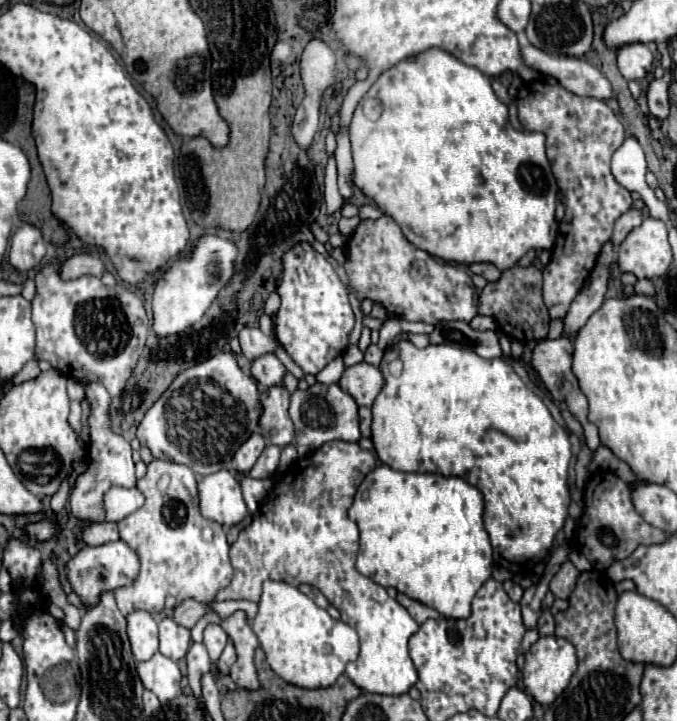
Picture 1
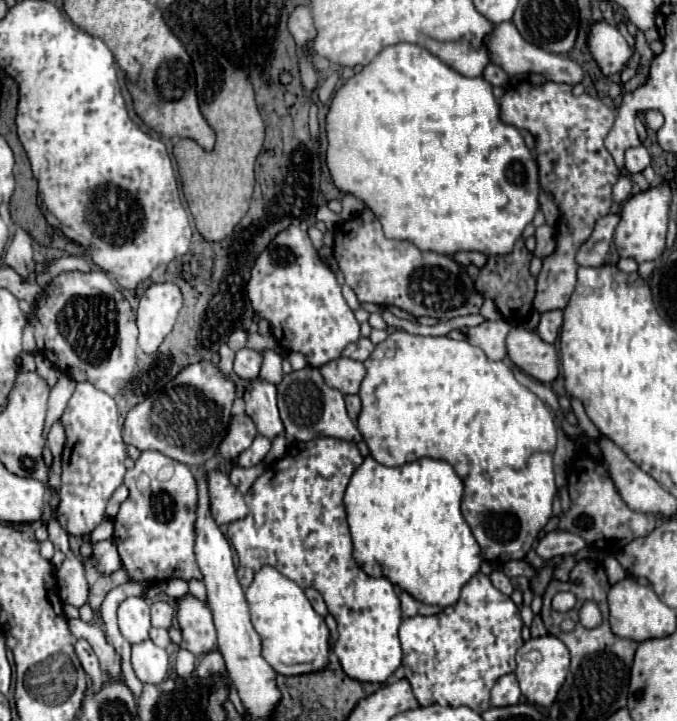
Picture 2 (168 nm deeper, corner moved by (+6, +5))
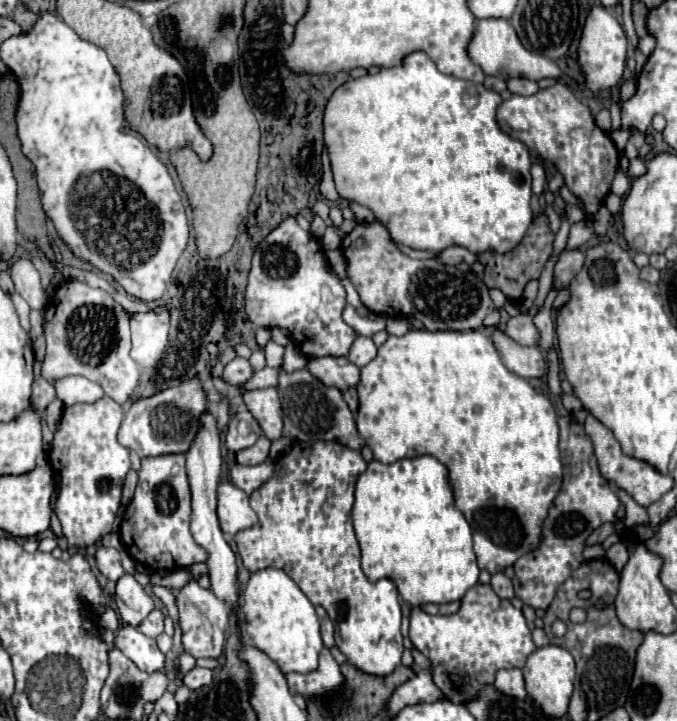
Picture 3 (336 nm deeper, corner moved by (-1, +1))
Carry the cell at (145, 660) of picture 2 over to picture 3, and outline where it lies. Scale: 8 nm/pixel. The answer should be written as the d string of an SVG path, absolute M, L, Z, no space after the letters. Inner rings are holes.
M124 625L118 629L116 639L114 639L116 647L136 663L138 669L142 669L144 673L156 673L156 671L164 671L164 663L166 663L166 655L158 649L156 641L142 635L138 629Z

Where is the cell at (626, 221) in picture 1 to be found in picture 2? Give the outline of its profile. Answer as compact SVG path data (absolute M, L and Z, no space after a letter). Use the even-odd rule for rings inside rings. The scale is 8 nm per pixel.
M605 215L597 221L591 237L577 251L577 257L575 257L577 265L599 267L601 263L605 263L609 243L613 239L613 231L615 231L617 223L619 223L619 215Z

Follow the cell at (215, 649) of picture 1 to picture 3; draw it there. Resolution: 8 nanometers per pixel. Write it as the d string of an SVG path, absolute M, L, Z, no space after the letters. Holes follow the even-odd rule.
M190 581L186 587L180 589L178 597L178 611L180 611L180 627L182 627L182 643L186 653L192 657L220 657L224 651L226 641L226 627L230 609L224 601L220 601L210 589L200 587L196 581Z

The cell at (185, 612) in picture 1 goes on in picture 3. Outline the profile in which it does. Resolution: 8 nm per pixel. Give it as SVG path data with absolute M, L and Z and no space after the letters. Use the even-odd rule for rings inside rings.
M154 609L148 619L138 627L138 631L142 631L148 637L158 637L164 631L164 613L160 609Z

